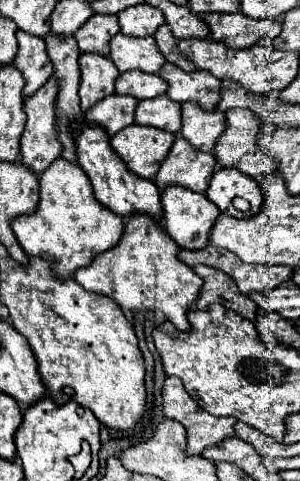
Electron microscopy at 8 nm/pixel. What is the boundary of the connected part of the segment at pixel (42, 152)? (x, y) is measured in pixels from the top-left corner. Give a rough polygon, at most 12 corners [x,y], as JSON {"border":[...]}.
{"border":[[55,79],[25,99],[21,163],[41,175],[61,153]]}

